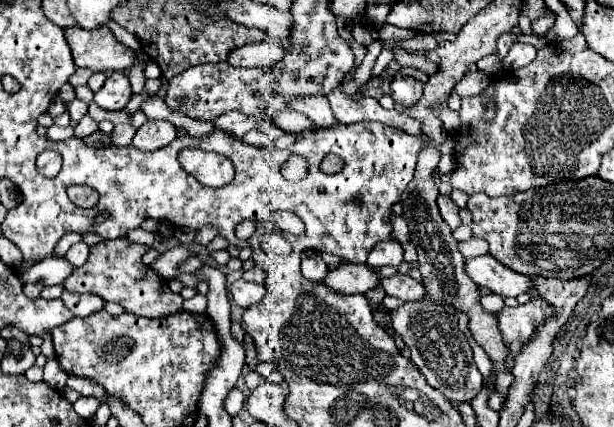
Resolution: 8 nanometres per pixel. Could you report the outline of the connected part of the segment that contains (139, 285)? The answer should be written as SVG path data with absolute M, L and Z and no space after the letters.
M128 237L112 239L112 241L100 241L98 245L90 247L88 261L74 269L72 275L62 283L64 291L68 293L94 293L106 301L120 303L128 313L140 315L140 317L162 317L182 311L182 295L176 295L170 291L168 281L162 279L152 267L142 263L142 255L148 251L148 245L140 245L134 241L128 241Z

